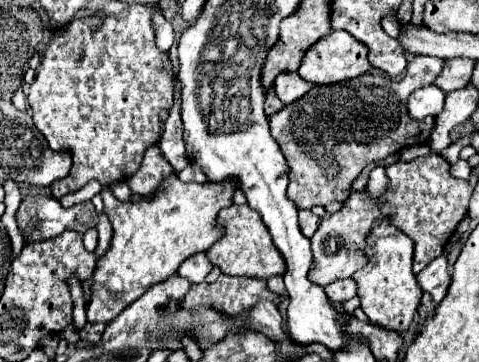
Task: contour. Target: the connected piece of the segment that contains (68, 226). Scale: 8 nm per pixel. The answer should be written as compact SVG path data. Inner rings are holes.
M27 196L17 210L17 224L29 224L29 220L41 220L39 240L49 240L65 230L85 232L95 226L97 210L91 202L81 202L71 208L55 204L49 196Z

